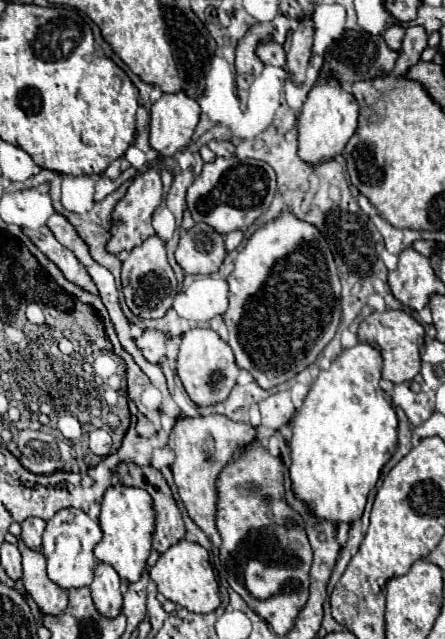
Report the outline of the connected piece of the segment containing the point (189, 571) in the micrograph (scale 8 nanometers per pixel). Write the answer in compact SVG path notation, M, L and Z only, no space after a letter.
M180 540L174 546L170 546L164 554L160 554L158 562L150 568L150 578L156 582L158 590L172 600L174 604L180 604L182 608L198 614L214 612L220 606L218 596L218 582L214 576L214 570L208 560L206 548L202 548L198 542Z

